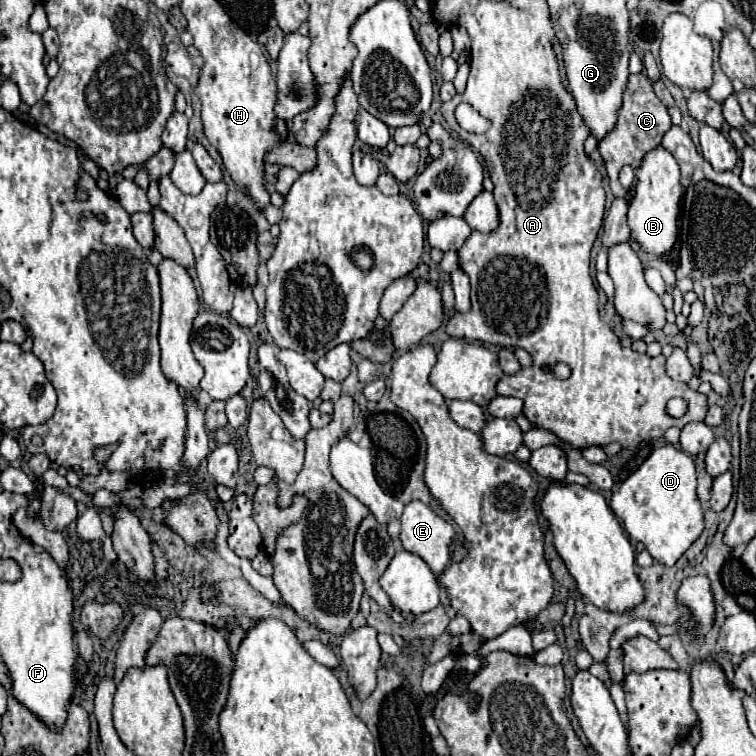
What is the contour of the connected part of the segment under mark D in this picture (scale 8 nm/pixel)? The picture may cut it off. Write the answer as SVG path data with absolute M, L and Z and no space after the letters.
M667 443L657 447L645 463L623 481L619 491L613 493L609 507L633 541L641 541L655 561L671 567L703 531L703 511L695 489L697 475L693 459Z

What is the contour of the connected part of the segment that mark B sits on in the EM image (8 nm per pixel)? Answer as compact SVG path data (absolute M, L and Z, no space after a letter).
M657 147L645 155L641 167L637 169L637 195L629 207L629 229L631 239L641 245L641 251L653 253L657 259L665 261L667 253L677 241L677 221L679 201L683 197L683 185L680 183L679 165L673 155Z

